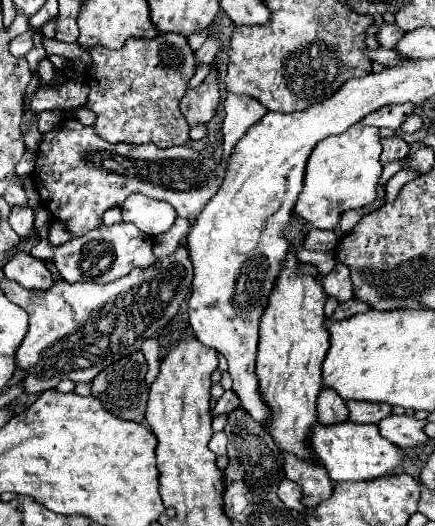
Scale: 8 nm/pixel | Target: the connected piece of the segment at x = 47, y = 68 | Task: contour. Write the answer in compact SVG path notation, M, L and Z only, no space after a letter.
M41 58L37 72L39 72L39 76L41 76L41 82L49 82L49 80L55 76L55 68L53 68L53 64L51 64L47 58Z

